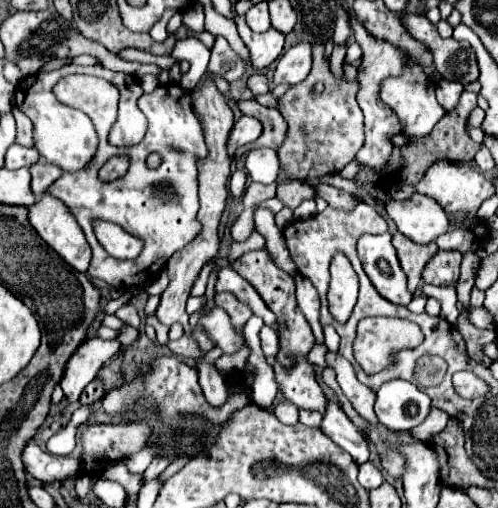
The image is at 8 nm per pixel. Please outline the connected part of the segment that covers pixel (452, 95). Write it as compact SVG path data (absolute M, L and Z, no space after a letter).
M441 79L441 81L437 83L437 101L441 103L441 107L443 107L447 113L457 107L463 89L465 89L465 87L463 87L461 83L457 83L457 81Z

